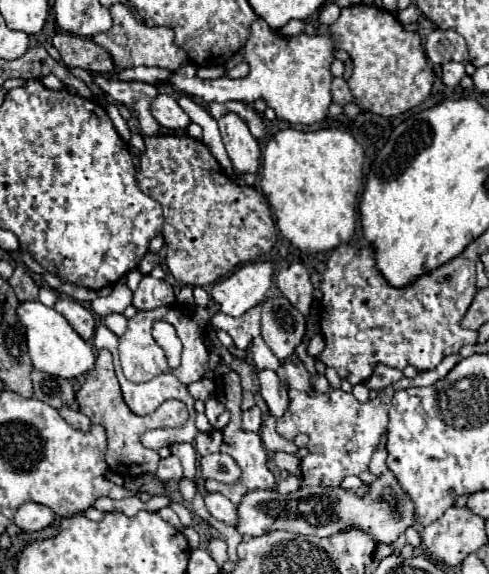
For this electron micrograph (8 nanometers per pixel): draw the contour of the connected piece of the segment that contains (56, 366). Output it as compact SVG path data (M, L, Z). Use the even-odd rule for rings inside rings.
M20 301L16 317L26 331L28 355L38 371L64 379L76 379L78 375L84 375L94 367L96 355L92 347L70 327L70 323L56 309L46 307L40 301Z

